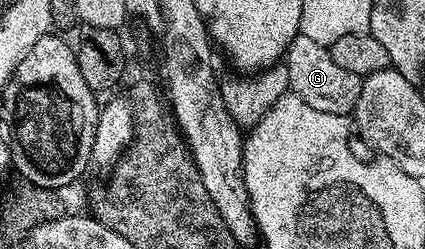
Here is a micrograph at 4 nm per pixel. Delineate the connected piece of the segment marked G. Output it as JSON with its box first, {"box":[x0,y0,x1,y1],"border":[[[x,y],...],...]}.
{"box":[283,34,362,117],"border":[[[299,34],[289,43],[289,49],[283,57],[283,67],[287,70],[292,95],[303,98],[307,106],[323,110],[323,114],[339,114],[344,117],[348,117],[356,108],[362,77],[351,74],[351,70],[343,70],[343,66],[336,64],[326,45]]]}

